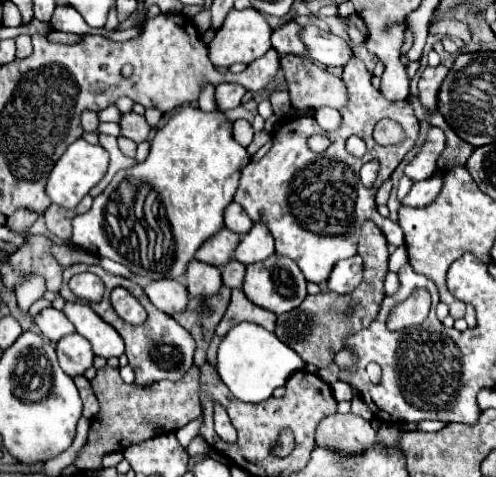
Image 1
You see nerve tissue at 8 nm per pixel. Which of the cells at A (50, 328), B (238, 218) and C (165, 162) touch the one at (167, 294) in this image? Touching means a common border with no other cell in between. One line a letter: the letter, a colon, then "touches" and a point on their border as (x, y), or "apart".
A: apart
B: apart
C: touches (165, 278)

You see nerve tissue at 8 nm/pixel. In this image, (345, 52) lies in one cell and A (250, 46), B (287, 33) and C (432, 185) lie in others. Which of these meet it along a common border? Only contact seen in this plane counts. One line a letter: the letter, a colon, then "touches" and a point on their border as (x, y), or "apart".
A: apart
B: touches (301, 40)
C: apart

